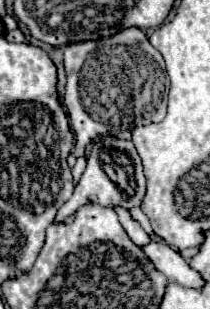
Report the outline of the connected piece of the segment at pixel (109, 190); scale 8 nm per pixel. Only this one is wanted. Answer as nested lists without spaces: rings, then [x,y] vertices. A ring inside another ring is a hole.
[[[105,137],[105,139],[101,139],[101,141],[97,141],[97,143],[93,145],[91,155],[87,157],[87,169],[85,169],[85,173],[81,175],[79,183],[75,185],[75,191],[73,191],[71,199],[69,199],[69,201],[59,209],[59,213],[57,213],[57,217],[55,217],[55,223],[63,223],[71,213],[75,213],[75,211],[77,211],[81,205],[85,205],[85,203],[97,203],[97,205],[101,205],[101,207],[123,207],[123,209],[129,211],[129,209],[133,209],[133,207],[139,207],[141,201],[143,201],[143,197],[145,197],[145,175],[143,175],[141,159],[139,159],[139,155],[137,155],[133,143],[131,143],[131,141],[119,141],[119,139],[115,139],[115,137]],[[101,145],[107,145],[107,147],[117,149],[117,151],[123,151],[123,153],[127,153],[129,159],[133,161],[133,167],[135,167],[135,179],[137,179],[137,189],[135,189],[135,195],[133,195],[133,197],[127,197],[123,191],[119,191],[117,185],[111,183],[109,177],[103,173],[101,163],[99,163]]]

